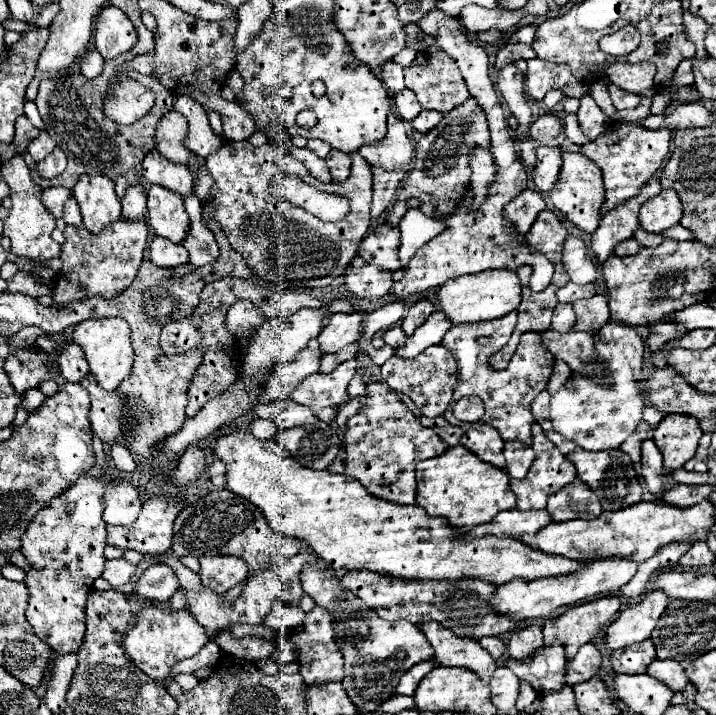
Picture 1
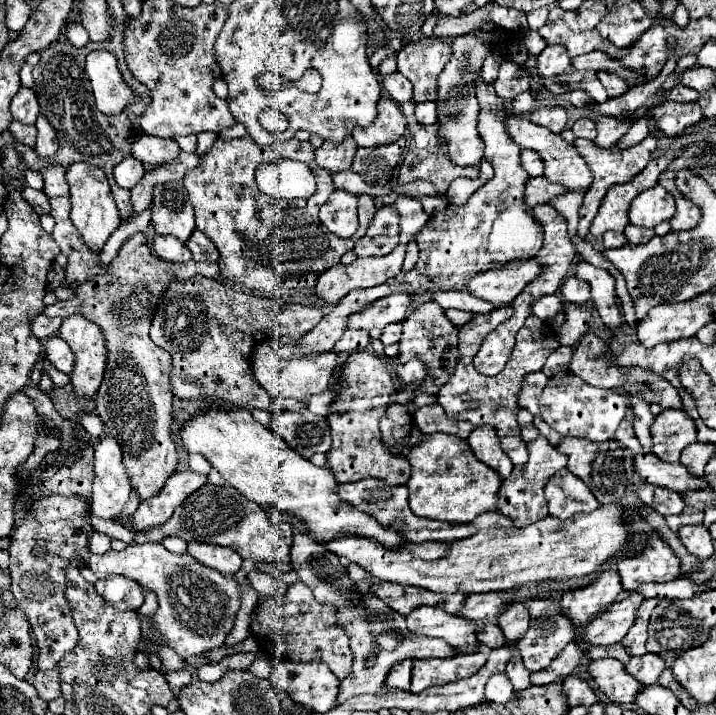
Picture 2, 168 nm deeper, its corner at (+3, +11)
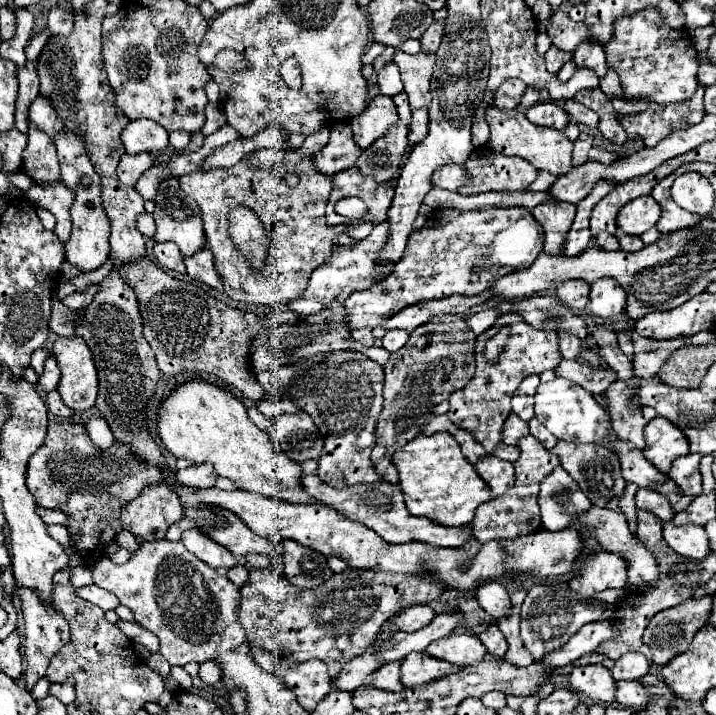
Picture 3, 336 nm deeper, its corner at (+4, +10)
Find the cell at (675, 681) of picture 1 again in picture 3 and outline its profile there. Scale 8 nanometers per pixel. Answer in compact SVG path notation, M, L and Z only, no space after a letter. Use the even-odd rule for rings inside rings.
M630 652L616 660L612 668L612 676L614 680L640 680L642 676L648 674L648 670L650 670L650 662L646 660L646 656L638 652Z

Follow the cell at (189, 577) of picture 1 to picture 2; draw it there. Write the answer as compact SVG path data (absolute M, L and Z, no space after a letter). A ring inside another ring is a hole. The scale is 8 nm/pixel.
M89 515L87 521L89 521L89 525L93 525L95 531L105 533L105 535L111 537L111 539L121 539L121 541L125 541L125 543L131 545L131 541L133 541L133 537L135 537L135 531L123 529L117 521L105 521L105 519L99 519L99 517L95 517L95 515Z

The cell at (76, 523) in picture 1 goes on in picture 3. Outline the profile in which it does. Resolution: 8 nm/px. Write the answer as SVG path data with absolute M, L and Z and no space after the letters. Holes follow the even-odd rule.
M20 586L20 588L16 588L16 596L20 600L20 608L22 608L22 614L24 614L24 620L26 620L24 646L26 646L26 666L28 668L26 668L24 674L26 674L26 688L32 690L36 680L46 674L46 668L48 668L52 656L58 654L64 644L68 644L70 626L68 626L66 618L58 610L54 610L52 604L40 602L40 598L36 596L36 590Z

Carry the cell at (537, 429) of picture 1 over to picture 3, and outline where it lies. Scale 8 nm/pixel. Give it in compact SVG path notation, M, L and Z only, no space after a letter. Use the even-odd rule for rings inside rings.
M510 414L508 420L506 420L506 424L504 424L504 442L516 446L518 440L524 438L524 436L528 436L528 434L530 434L528 432L528 422L524 422L516 414Z

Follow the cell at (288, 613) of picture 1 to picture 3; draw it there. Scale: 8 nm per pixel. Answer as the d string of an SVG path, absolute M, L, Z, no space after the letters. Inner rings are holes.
M238 564L238 566L234 566L234 568L228 570L228 578L230 578L236 586L244 586L244 584L248 582L248 570L246 570L242 564Z

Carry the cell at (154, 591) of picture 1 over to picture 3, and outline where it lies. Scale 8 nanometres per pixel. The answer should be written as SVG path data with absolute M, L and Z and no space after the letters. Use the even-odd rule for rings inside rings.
M90 584L90 586L84 586L84 588L76 588L76 592L78 592L80 598L84 598L84 600L96 604L96 606L100 606L102 610L116 610L116 606L120 604L118 598L112 592L100 588L96 584Z

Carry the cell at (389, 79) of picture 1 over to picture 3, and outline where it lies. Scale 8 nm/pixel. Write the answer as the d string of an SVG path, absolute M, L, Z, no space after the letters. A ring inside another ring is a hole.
M386 48L386 50L384 50L384 52L374 60L374 70L380 72L388 62L394 60L394 54L396 54L396 48Z

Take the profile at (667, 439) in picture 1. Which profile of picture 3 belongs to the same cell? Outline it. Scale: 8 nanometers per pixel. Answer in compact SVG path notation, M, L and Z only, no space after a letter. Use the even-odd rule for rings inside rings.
M656 416L650 420L644 428L644 436L646 448L642 452L660 472L668 472L676 458L690 454L688 440L668 422L668 418Z

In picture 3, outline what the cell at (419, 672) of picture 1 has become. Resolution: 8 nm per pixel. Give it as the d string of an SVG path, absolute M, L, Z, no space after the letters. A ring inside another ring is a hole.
M388 662L380 670L376 670L372 676L372 686L392 692L402 690L404 684L400 682L400 662Z

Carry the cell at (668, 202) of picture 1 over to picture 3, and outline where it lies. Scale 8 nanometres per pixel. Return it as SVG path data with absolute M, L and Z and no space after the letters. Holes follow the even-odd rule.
M648 194L648 196L640 196L632 202L628 202L620 214L618 214L618 220L616 224L628 232L628 234L634 234L634 236L640 236L642 232L646 232L648 228L656 226L656 222L660 220L660 204Z

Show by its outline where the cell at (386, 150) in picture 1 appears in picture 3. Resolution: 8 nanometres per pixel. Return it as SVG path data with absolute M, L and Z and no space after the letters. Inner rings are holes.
M378 94L368 102L366 110L350 118L350 128L354 132L354 142L364 150L374 140L384 136L388 128L398 122L398 110L390 96Z

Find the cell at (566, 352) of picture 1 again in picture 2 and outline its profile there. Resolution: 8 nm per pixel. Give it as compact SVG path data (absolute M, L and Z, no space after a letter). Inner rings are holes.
M587 333L579 345L575 347L575 353L573 353L573 359L571 359L571 365L569 365L569 371L573 371L577 377L581 377L587 385L593 385L593 387L603 387L603 389L621 389L621 391L629 391L629 393L637 393L639 397L647 399L649 403L657 403L661 405L663 409L669 409L669 407L681 407L681 397L677 393L677 389L673 385L669 385L669 381L661 381L661 377L657 377L657 373L649 373L647 369L631 369L631 367L615 367L609 359L609 353L607 353L607 345Z

